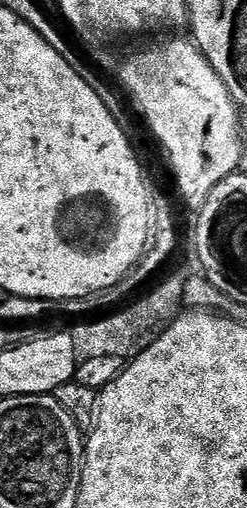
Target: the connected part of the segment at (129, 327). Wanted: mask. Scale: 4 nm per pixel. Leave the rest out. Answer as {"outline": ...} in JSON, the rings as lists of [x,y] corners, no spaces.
{"outline":[[[185,275],[170,276],[167,280],[161,280],[159,279],[149,291],[142,294],[147,294],[147,296],[139,295],[133,302],[127,303],[125,306],[119,307],[101,318],[90,318],[85,322],[75,323],[78,325],[75,328],[71,327],[69,334],[79,361],[84,361],[88,358],[129,357],[147,337],[157,333],[167,321],[179,315],[180,309],[183,307],[182,295],[184,294],[187,277]]]}

